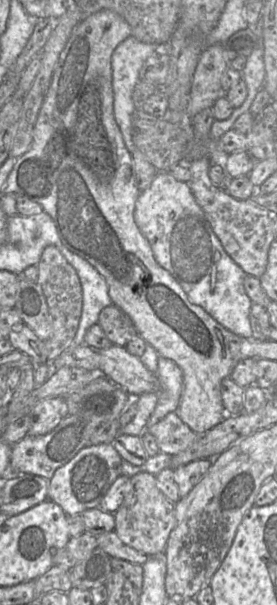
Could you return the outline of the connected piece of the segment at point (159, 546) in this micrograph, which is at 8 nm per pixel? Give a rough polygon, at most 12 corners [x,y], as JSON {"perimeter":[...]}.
{"perimeter":[[156,476],[130,477],[136,502],[114,513],[119,538],[147,556],[164,553],[175,503]]}

